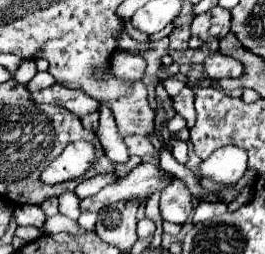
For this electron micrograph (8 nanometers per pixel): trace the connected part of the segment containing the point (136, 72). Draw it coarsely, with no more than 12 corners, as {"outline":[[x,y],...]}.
{"outline":[[118,50],[114,76],[124,82],[142,80],[146,62],[140,54]]}

